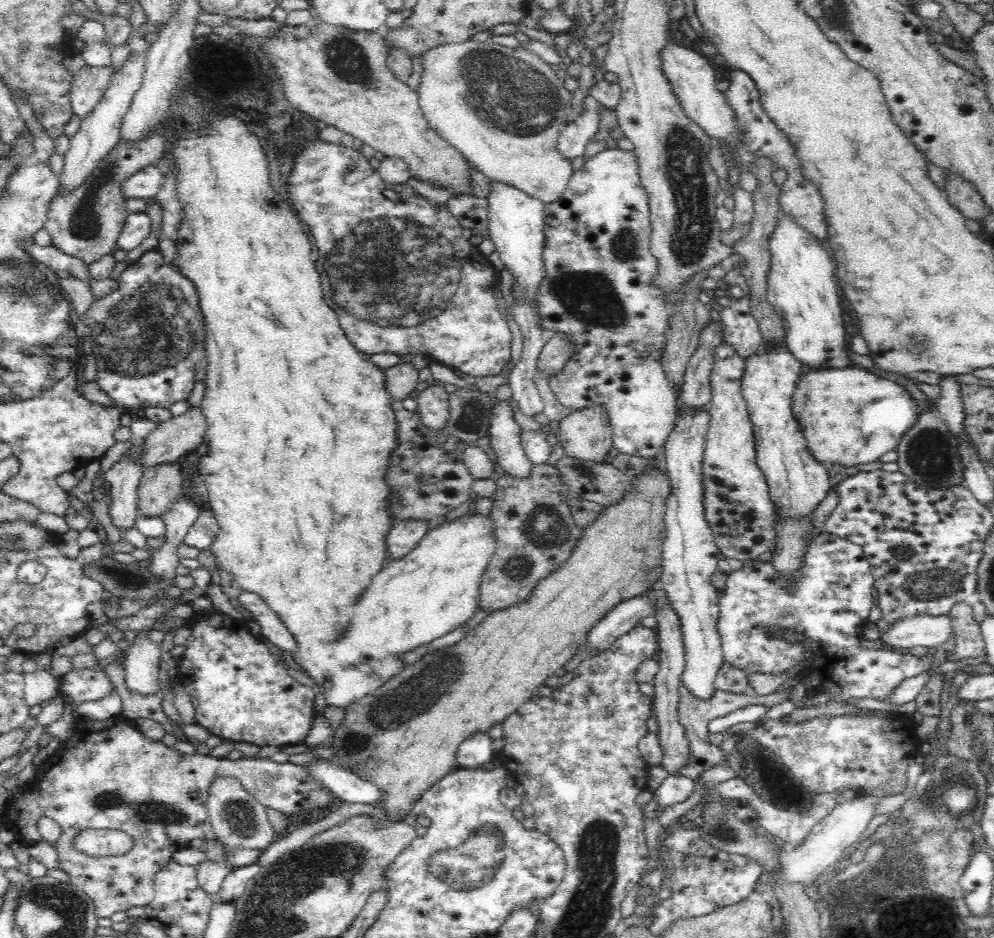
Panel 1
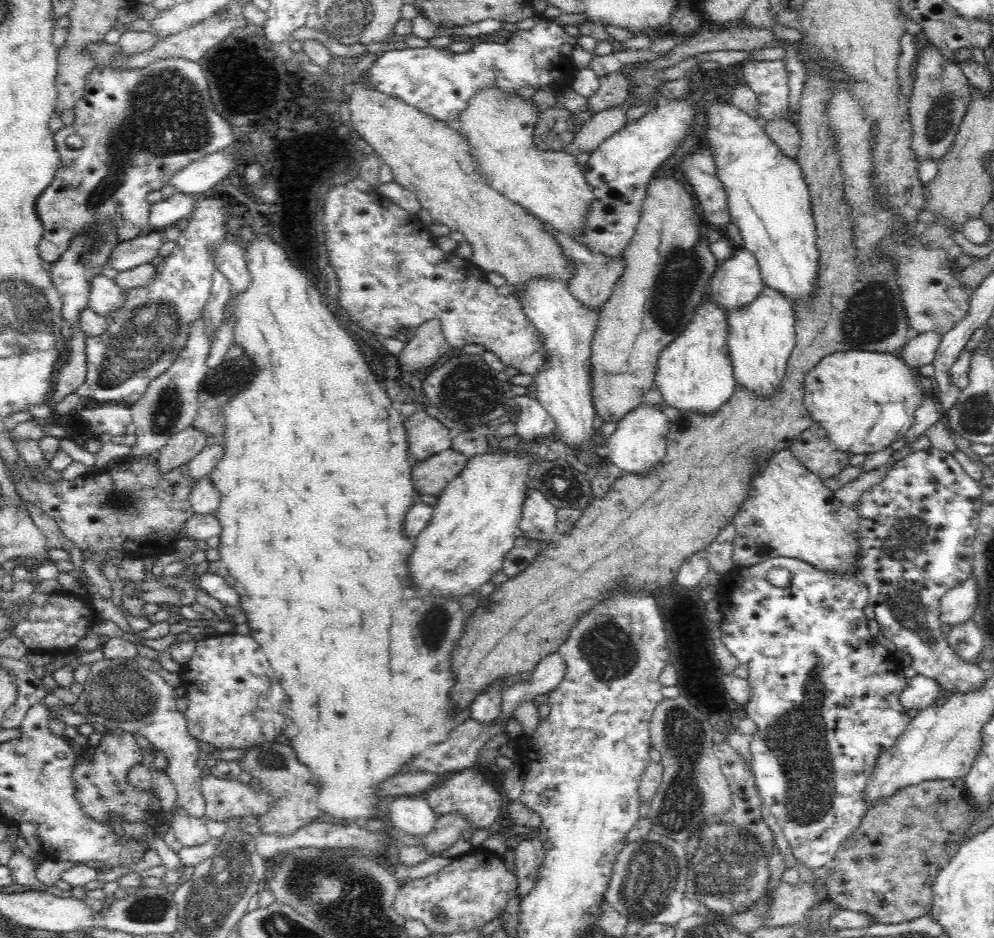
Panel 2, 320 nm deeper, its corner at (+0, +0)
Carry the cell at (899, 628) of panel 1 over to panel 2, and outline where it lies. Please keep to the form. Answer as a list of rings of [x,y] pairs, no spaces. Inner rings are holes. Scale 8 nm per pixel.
[[[974,574],[968,581],[947,590],[941,598],[941,622],[954,626],[969,621],[978,606],[978,593]]]

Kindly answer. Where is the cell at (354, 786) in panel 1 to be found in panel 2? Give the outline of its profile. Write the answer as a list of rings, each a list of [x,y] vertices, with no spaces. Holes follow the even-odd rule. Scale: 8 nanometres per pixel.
[[[423,796],[396,798],[388,806],[387,815],[388,823],[394,828],[404,830],[418,838],[428,836],[438,822],[438,815],[432,811]]]

